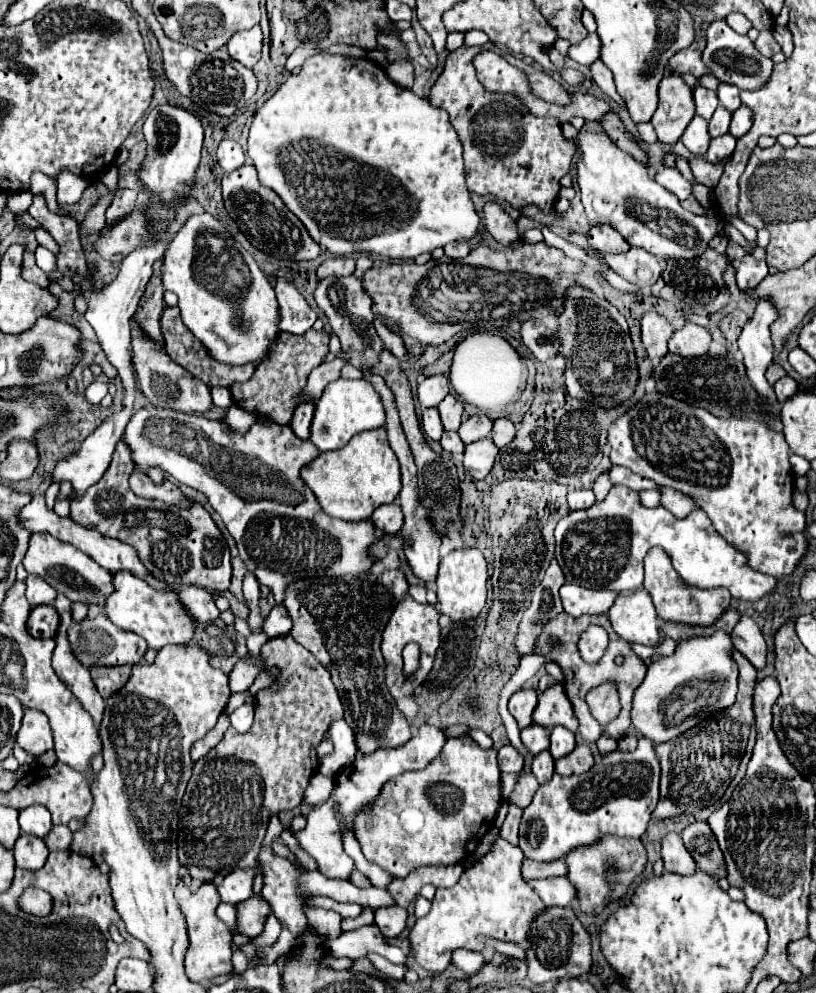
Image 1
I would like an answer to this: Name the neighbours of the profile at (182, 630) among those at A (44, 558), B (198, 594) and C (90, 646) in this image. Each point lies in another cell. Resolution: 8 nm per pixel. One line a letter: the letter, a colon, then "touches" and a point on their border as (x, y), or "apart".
A: touches (111, 591)
B: touches (184, 609)
C: touches (125, 629)

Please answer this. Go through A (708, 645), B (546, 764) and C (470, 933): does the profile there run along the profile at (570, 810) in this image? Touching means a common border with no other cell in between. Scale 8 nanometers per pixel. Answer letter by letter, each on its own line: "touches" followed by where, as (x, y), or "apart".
A: touches (647, 738)
B: touches (548, 780)
C: touches (521, 851)

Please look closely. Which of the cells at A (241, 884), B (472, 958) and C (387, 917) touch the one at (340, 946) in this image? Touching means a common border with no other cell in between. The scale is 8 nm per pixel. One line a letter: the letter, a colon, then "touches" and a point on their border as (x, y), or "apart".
A: apart
B: apart
C: touches (379, 930)

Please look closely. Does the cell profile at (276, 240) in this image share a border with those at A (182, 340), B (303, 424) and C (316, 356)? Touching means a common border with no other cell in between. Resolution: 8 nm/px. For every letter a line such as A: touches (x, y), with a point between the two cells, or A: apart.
A: apart
B: apart
C: apart

